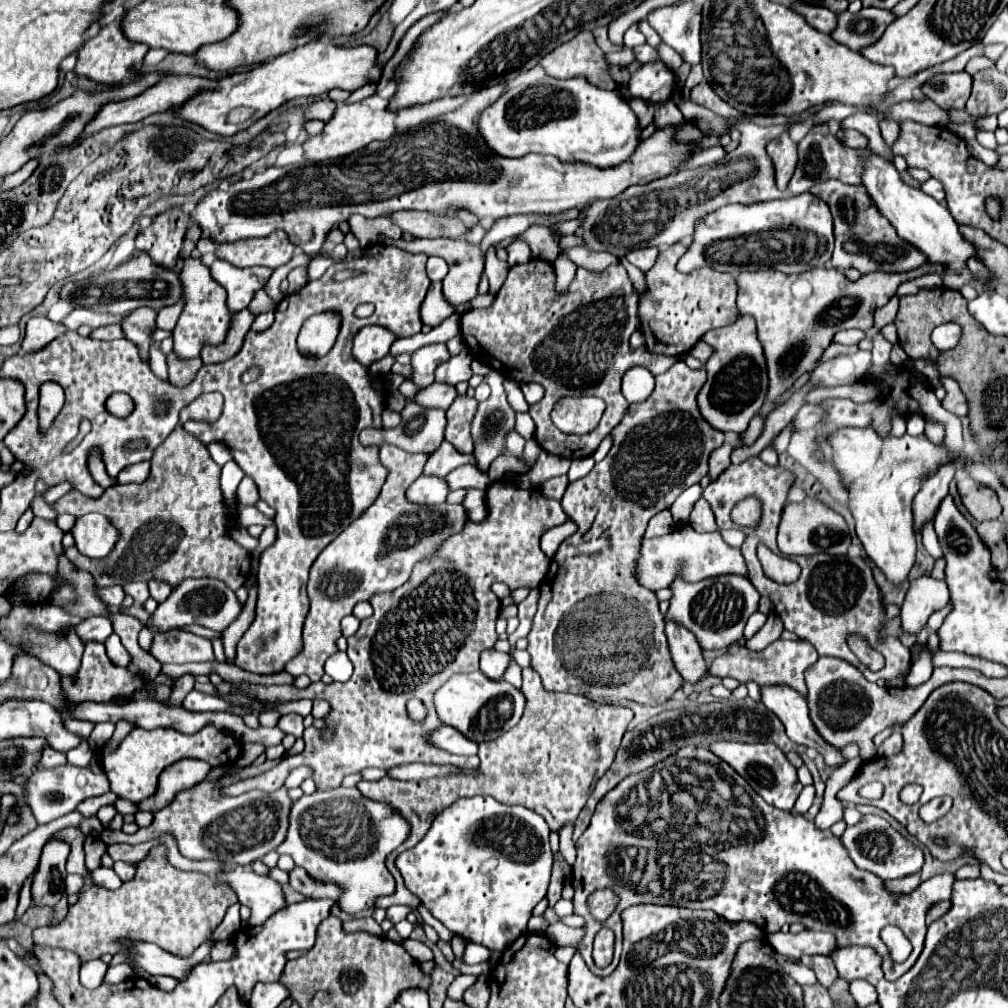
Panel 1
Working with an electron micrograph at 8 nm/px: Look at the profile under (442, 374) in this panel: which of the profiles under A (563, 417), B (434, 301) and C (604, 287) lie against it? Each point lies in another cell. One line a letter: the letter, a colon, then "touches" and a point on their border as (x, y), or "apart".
A: apart
B: apart
C: touches (469, 351)

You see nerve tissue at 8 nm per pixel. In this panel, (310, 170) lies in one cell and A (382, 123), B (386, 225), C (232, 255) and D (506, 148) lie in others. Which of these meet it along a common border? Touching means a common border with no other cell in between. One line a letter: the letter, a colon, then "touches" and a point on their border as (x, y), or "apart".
A: touches (352, 152)
B: touches (366, 217)
C: touches (253, 237)
D: touches (541, 153)

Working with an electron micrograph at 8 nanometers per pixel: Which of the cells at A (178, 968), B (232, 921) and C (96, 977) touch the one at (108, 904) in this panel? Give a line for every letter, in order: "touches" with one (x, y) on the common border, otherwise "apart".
A: touches (165, 949)
B: touches (221, 919)
C: touches (91, 959)

